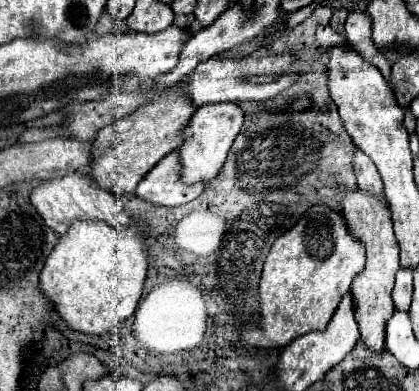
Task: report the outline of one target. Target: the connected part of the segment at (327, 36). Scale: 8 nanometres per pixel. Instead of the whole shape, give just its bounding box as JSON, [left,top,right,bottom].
[316,25,346,55]

